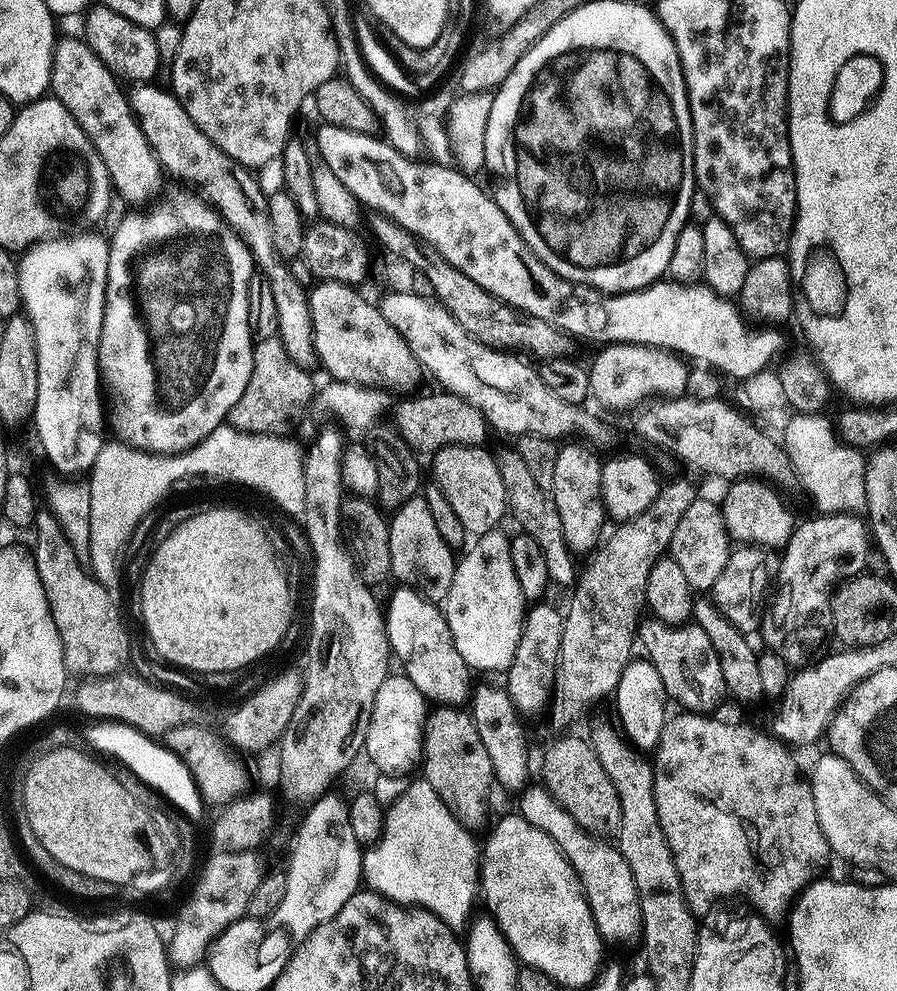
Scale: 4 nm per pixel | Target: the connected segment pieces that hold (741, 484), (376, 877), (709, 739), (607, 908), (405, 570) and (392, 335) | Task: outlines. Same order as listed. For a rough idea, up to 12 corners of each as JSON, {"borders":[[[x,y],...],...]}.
{"borders":[[[771,483],[727,485],[720,513],[733,541],[788,546],[794,519]],[[417,778],[387,805],[362,880],[469,923],[482,852]],[[687,710],[654,802],[693,913],[783,921],[830,849],[776,736]],[[543,786],[519,815],[550,834],[576,872],[600,937],[641,939],[630,866],[591,836]],[[423,495],[391,513],[386,563],[443,602],[458,560]],[[351,284],[308,292],[333,381],[408,394],[422,369]]]}

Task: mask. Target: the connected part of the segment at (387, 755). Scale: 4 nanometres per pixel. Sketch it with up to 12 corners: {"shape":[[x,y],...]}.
{"shape":[[403,674],[378,686],[363,751],[408,772],[424,751],[429,701]]}

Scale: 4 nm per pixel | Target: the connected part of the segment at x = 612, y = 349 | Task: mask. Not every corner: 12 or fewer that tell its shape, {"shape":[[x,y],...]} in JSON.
{"shape":[[610,344],[588,368],[591,399],[616,412],[684,382],[685,361]]}

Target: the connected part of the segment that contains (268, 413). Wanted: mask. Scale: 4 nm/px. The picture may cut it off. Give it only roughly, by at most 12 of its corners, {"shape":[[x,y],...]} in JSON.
{"shape":[[279,338],[255,341],[227,423],[288,434],[309,411],[309,369]]}

